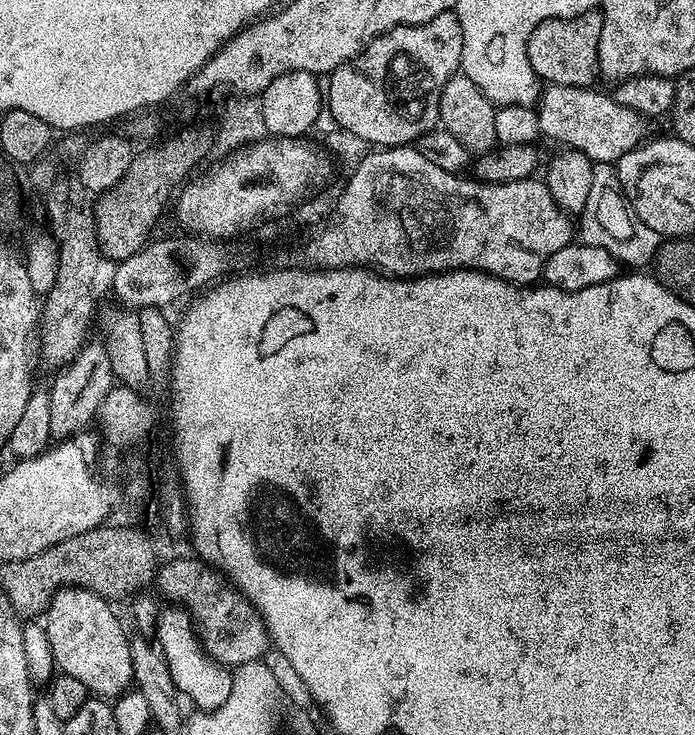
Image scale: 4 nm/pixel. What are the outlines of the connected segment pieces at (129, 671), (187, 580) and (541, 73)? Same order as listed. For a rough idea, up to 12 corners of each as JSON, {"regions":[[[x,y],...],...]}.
{"regions":[[[63,588],[43,621],[57,669],[96,698],[133,687],[111,603]],[[189,556],[159,565],[159,595],[235,670],[264,660],[260,611]],[[599,10],[543,20],[528,39],[545,85],[598,80]]]}

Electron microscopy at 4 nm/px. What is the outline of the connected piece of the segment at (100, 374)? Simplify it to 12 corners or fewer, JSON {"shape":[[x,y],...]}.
{"shape":[[87,341],[49,385],[59,442],[85,431],[116,379]]}

